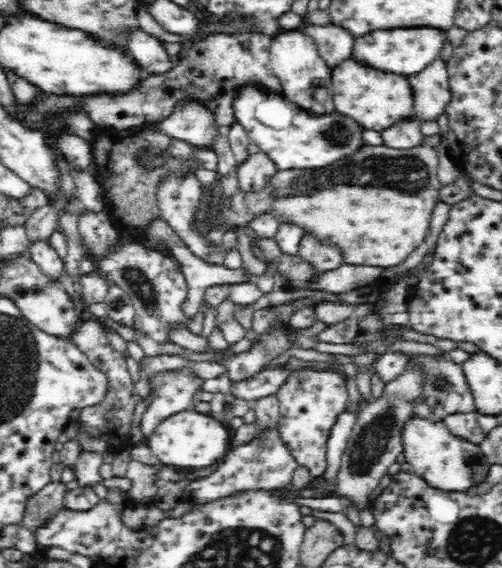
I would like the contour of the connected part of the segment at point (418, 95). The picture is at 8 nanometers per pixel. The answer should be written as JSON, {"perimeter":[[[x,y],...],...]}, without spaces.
{"perimeter":[[[438,59],[420,73],[404,76],[413,93],[411,111],[414,119],[420,123],[437,121],[451,100],[447,63]]]}

